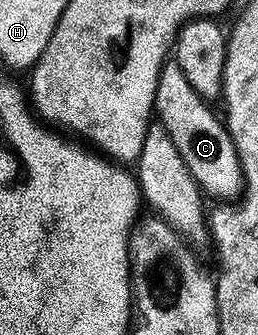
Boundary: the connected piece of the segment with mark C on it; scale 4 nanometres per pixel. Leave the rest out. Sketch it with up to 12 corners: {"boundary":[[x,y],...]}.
{"boundary":[[175,60],[160,72],[156,121],[209,199],[235,180],[226,125]]}

